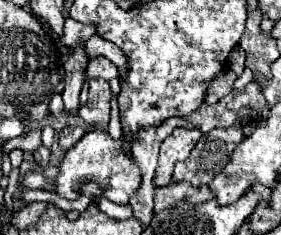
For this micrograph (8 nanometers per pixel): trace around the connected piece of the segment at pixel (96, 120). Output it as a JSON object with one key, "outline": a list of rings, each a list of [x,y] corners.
{"outline":[[[89,80],[89,100],[79,108],[79,116],[93,128],[107,128],[113,92],[105,80]]]}

